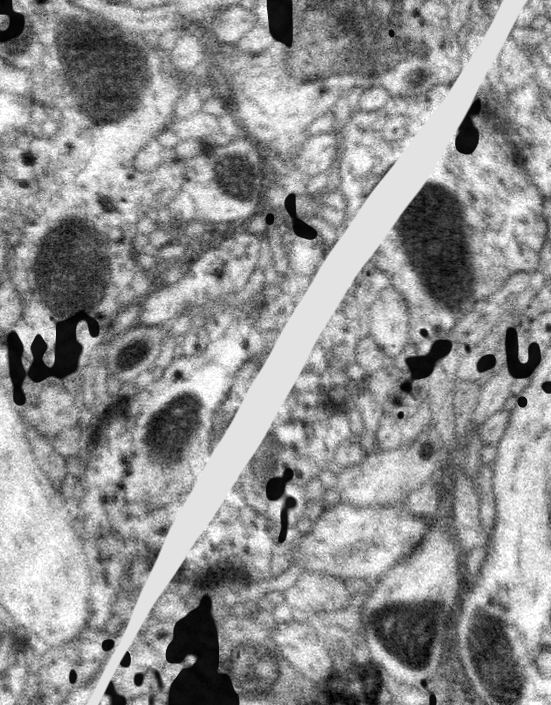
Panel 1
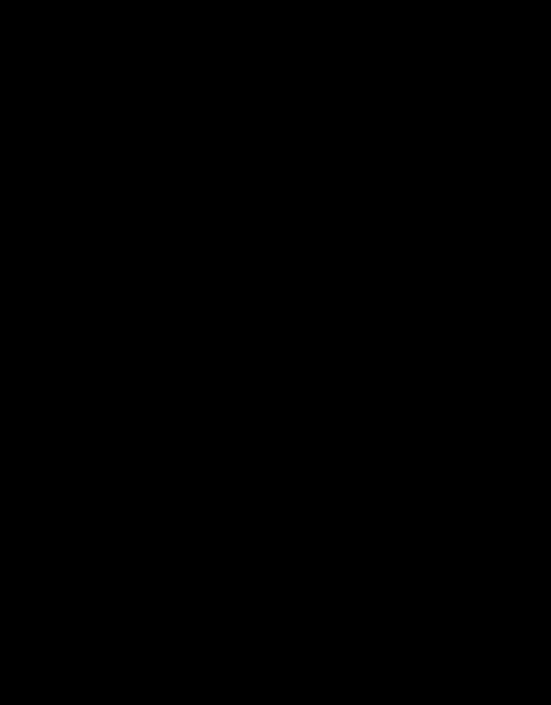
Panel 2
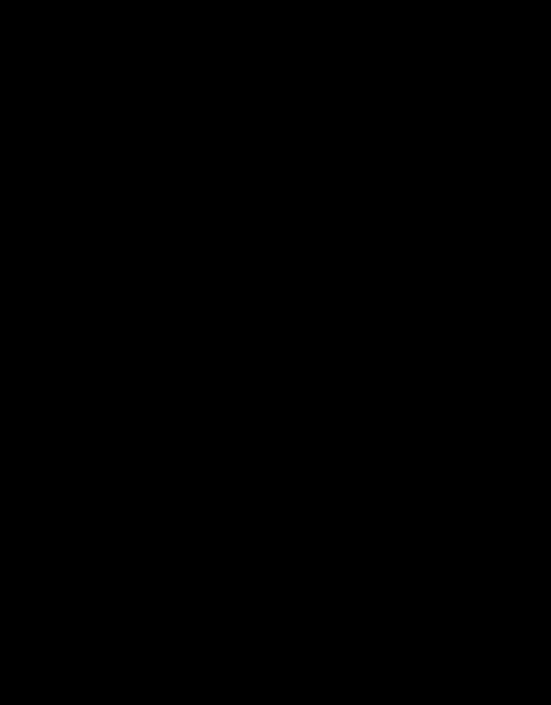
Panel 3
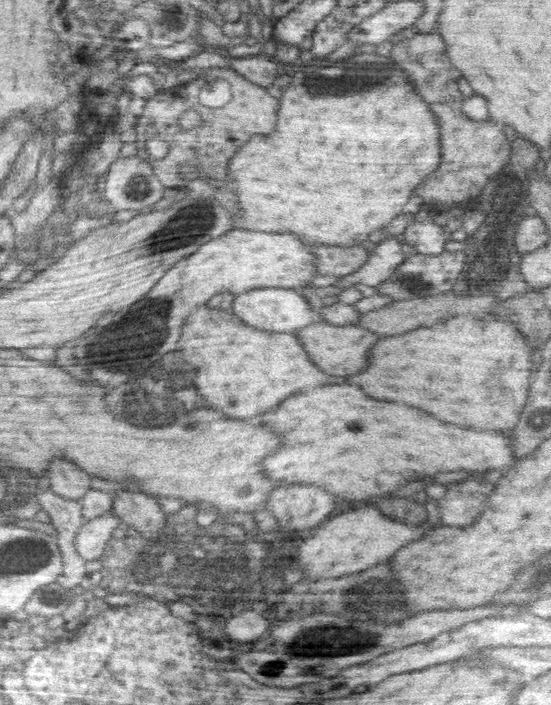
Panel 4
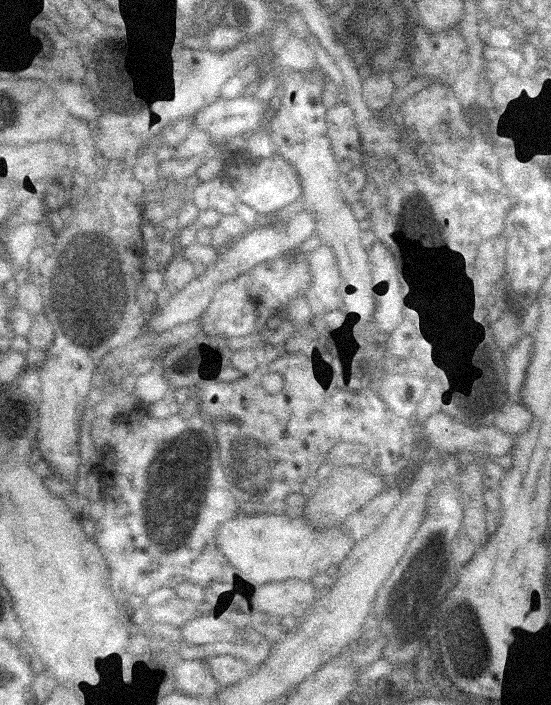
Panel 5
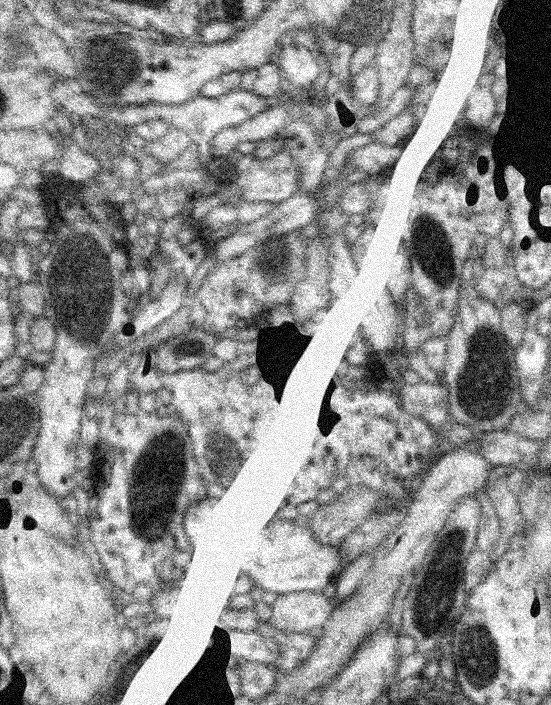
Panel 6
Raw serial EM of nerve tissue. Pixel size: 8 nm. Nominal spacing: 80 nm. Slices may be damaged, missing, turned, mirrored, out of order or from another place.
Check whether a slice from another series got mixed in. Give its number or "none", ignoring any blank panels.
4

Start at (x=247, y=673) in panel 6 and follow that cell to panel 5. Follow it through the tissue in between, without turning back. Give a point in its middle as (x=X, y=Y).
(x=227, y=670)

